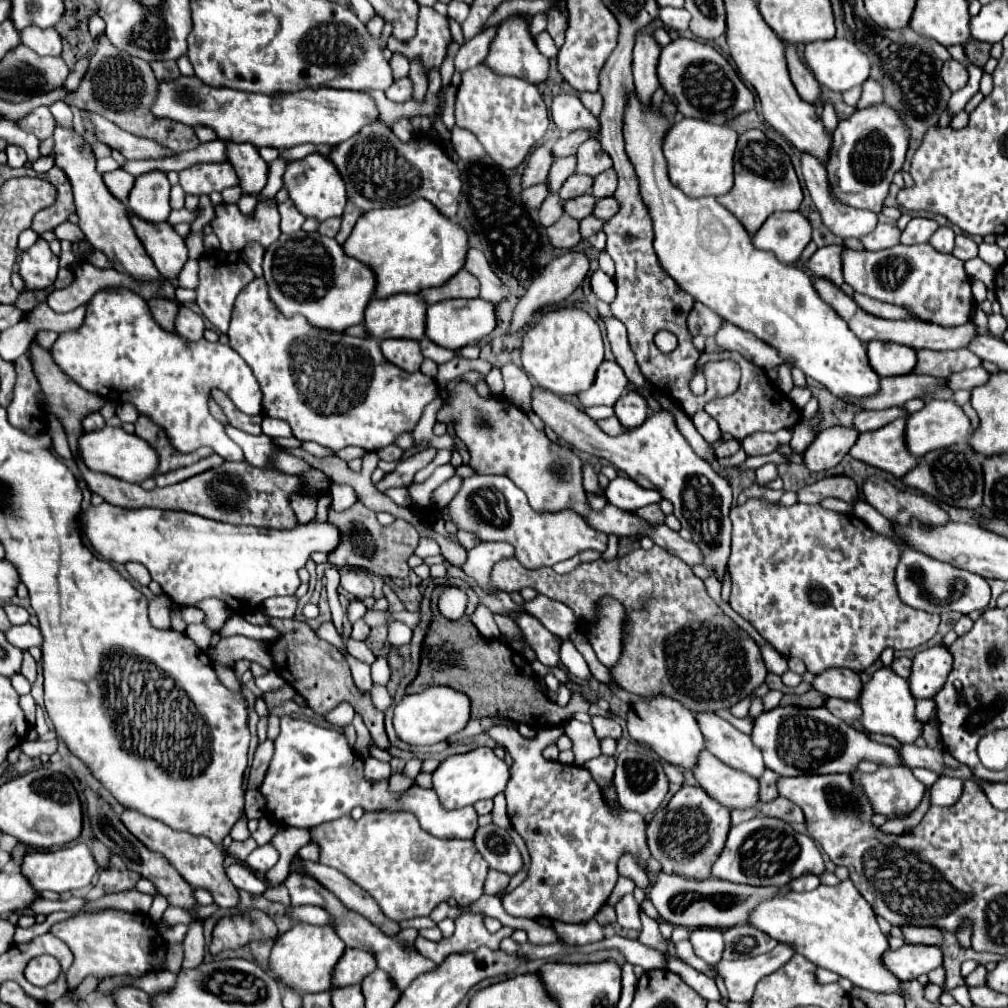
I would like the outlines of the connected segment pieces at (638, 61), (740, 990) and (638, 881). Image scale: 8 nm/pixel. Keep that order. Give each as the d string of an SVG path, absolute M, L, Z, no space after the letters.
M639 33L635 49L633 49L633 77L635 77L635 93L641 101L641 105L651 105L651 95L657 91L657 59L659 59L661 47L655 43L651 35Z
M779 943L773 951L745 959L745 961L719 961L719 973L725 977L725 985L729 991L731 1001L751 1001L755 993L755 985L765 977L777 971L781 965L785 965L795 955L795 949L789 943Z
M623 855L623 857L621 857L621 861L619 861L619 875L631 879L631 881L633 881L639 889L643 889L643 891L649 887L647 873L645 873L639 865L635 865L633 857L629 857L629 855Z

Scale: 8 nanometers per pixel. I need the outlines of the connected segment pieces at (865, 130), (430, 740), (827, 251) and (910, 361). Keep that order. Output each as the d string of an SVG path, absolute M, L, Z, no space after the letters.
M885 103L855 111L851 117L839 121L827 161L831 197L843 205L879 213L893 175L903 167L907 141L907 127L899 119L899 113Z
M429 687L417 695L407 695L397 707L393 715L393 725L397 735L417 747L433 745L445 741L449 735L461 731L471 717L471 701L463 691L455 691L453 687Z
M825 245L825 247L819 247L813 257L809 259L809 271L813 275L819 275L819 277L827 277L831 279L833 283L837 285L843 285L843 263L841 263L841 257L843 257L843 249L845 245Z
M871 341L867 343L867 355L869 363L881 377L891 377L899 373L909 373L915 367L915 349L899 343L883 343L883 341Z

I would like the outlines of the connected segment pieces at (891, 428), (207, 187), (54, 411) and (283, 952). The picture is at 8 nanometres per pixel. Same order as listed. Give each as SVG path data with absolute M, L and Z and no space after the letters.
M893 421L877 431L861 433L849 455L871 467L887 471L897 479L917 465L917 459L903 449L903 421Z
M195 163L179 171L179 183L185 193L209 195L213 191L223 191L227 187L239 185L239 177L231 163Z
M35 341L31 343L31 361L33 361L35 375L37 375L39 383L41 383L43 395L45 395L45 399L47 399L47 409L49 409L51 415L55 415L55 417L61 421L61 425L63 425L63 429L65 429L65 435L67 435L67 439L69 439L71 451L73 451L73 455L77 455L77 453L79 453L77 443L79 443L81 435L85 433L85 431L83 431L83 425L81 425L81 423L83 423L83 417L87 417L87 415L93 413L93 411L99 411L99 409L105 405L105 399L103 399L101 395L97 395L97 393L89 393L89 391L81 389L79 385L75 385L75 381L71 381L71 379L55 365L55 361L53 361L51 355L49 355L49 351L47 351L47 349L41 349Z
M295 925L287 933L279 935L271 955L269 955L269 971L271 975L297 993L323 993L329 991L331 971L339 957L343 955L345 945L339 941L335 929L317 927L317 925Z

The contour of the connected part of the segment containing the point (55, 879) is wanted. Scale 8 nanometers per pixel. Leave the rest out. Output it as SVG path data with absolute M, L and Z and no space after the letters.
M73 843L73 845L67 845L67 847L55 849L55 851L27 853L23 857L21 871L23 871L25 877L29 877L29 881L33 883L35 889L63 893L63 891L73 891L73 889L81 889L81 887L89 885L93 875L97 873L97 863L91 855L91 849L85 843Z

